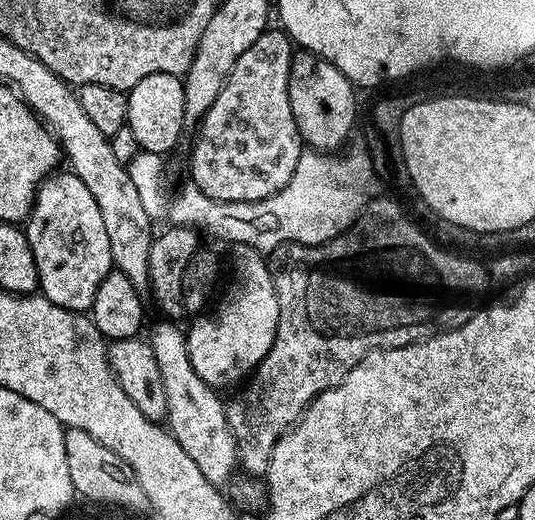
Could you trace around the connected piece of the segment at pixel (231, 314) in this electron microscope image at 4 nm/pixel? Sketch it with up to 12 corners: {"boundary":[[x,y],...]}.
{"boundary":[[263,253],[186,332],[208,387],[241,385],[272,350],[280,306]]}

